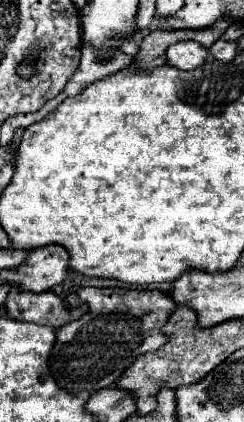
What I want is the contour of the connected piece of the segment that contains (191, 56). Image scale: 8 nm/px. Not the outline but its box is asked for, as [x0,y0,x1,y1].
[167,41,207,71]

